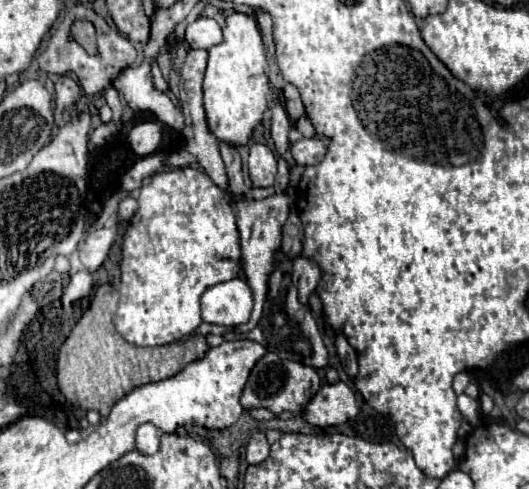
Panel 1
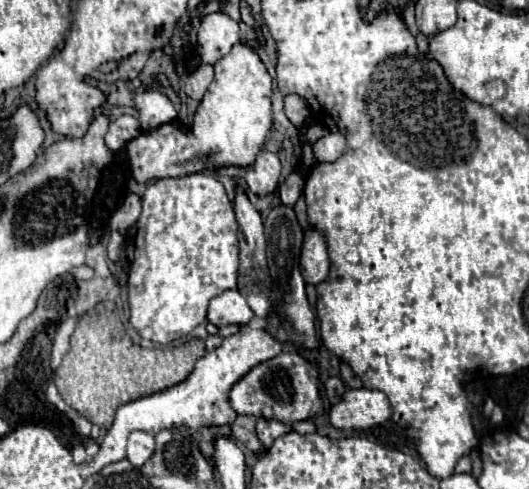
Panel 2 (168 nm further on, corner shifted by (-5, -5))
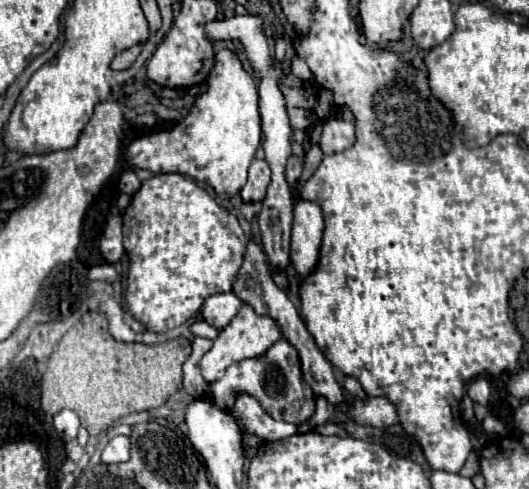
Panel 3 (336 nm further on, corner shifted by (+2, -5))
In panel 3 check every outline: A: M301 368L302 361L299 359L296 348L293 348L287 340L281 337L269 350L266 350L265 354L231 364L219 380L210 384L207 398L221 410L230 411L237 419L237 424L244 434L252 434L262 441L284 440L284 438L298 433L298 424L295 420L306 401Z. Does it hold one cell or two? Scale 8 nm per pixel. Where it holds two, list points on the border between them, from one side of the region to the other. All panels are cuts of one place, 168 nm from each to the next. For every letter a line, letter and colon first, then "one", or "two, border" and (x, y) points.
A: two, border (231, 412), (236, 398), (241, 393), (247, 393), (266, 413), (275, 419), (294, 422)

